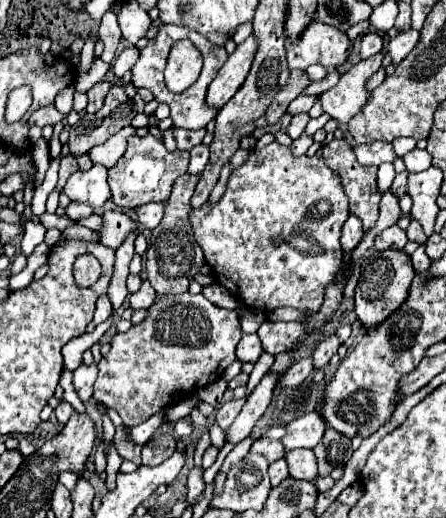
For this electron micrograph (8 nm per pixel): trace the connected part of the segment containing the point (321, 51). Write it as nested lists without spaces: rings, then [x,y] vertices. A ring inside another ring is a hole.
[[[311,22],[297,44],[287,42],[289,68],[305,70],[311,64],[335,68],[349,58],[351,50],[353,42],[347,38],[345,32],[331,28],[329,24]]]

